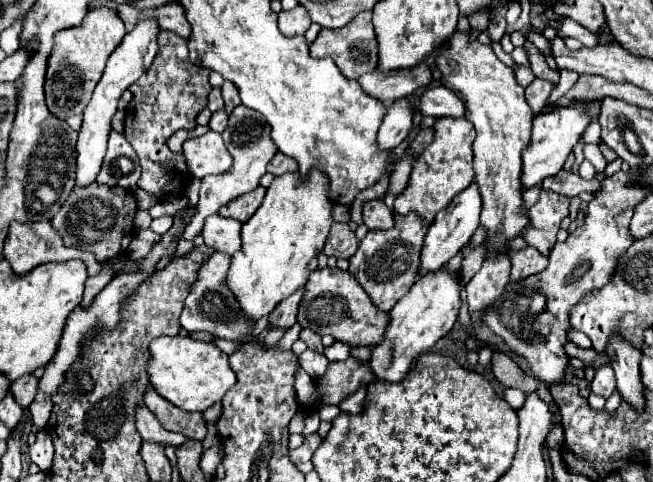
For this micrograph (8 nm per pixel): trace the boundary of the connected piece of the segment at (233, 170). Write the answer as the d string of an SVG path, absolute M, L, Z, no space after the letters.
M239 106L233 110L229 124L223 132L223 140L225 146L229 150L229 154L233 156L233 166L229 168L227 174L221 176L207 176L201 180L201 196L195 208L195 216L191 216L191 224L187 224L187 232L183 232L183 238L193 240L195 236L201 234L203 222L207 216L215 214L221 206L225 206L227 202L235 200L241 194L247 194L251 190L255 190L259 186L259 178L267 172L267 164L269 160L277 154L277 146L271 140L271 128L267 124L267 120L263 120L263 116L247 106Z

